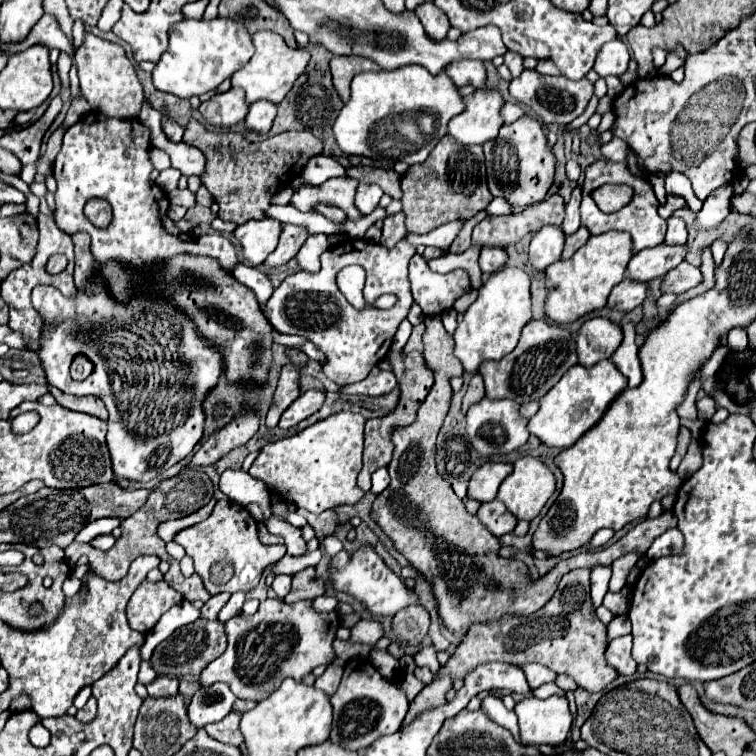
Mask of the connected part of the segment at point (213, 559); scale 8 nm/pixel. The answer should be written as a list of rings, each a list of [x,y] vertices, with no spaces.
[[[217,500],[207,520],[177,532],[173,542],[181,544],[187,550],[187,556],[193,558],[195,572],[203,578],[205,588],[213,596],[219,592],[251,592],[259,584],[263,570],[285,554],[285,546],[265,546],[259,542],[257,522],[243,506],[237,506],[229,500]]]

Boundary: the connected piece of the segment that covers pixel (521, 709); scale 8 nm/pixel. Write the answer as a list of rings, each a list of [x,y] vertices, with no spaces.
[[[525,696],[515,706],[519,716],[521,738],[545,738],[545,744],[559,746],[567,740],[571,730],[569,704],[561,696],[549,696],[539,700],[535,696]]]

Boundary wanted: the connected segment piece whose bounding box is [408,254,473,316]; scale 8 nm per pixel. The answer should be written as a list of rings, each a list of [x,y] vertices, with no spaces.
[[[419,254],[411,258],[408,270],[412,296],[423,308],[425,316],[435,316],[453,308],[457,298],[473,290],[467,270],[459,268],[447,274],[437,274],[423,264]]]

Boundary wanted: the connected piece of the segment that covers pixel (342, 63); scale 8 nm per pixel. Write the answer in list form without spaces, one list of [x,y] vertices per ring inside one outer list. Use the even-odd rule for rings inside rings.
[[[335,56],[329,68],[333,76],[333,86],[343,102],[349,100],[349,84],[355,74],[367,72],[367,70],[381,70],[379,64],[375,64],[369,58],[361,58],[361,56]]]

